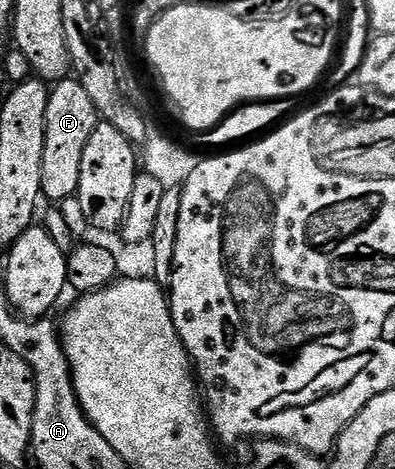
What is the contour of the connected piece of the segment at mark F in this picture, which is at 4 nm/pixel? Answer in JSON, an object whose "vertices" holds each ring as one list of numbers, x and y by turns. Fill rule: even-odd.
{"vertices":[[68,77,50,88,45,109,45,157,41,157,41,189,44,200,52,199,55,205,79,194,81,157,85,145,93,137,93,129,101,122,93,100,74,77]]}

